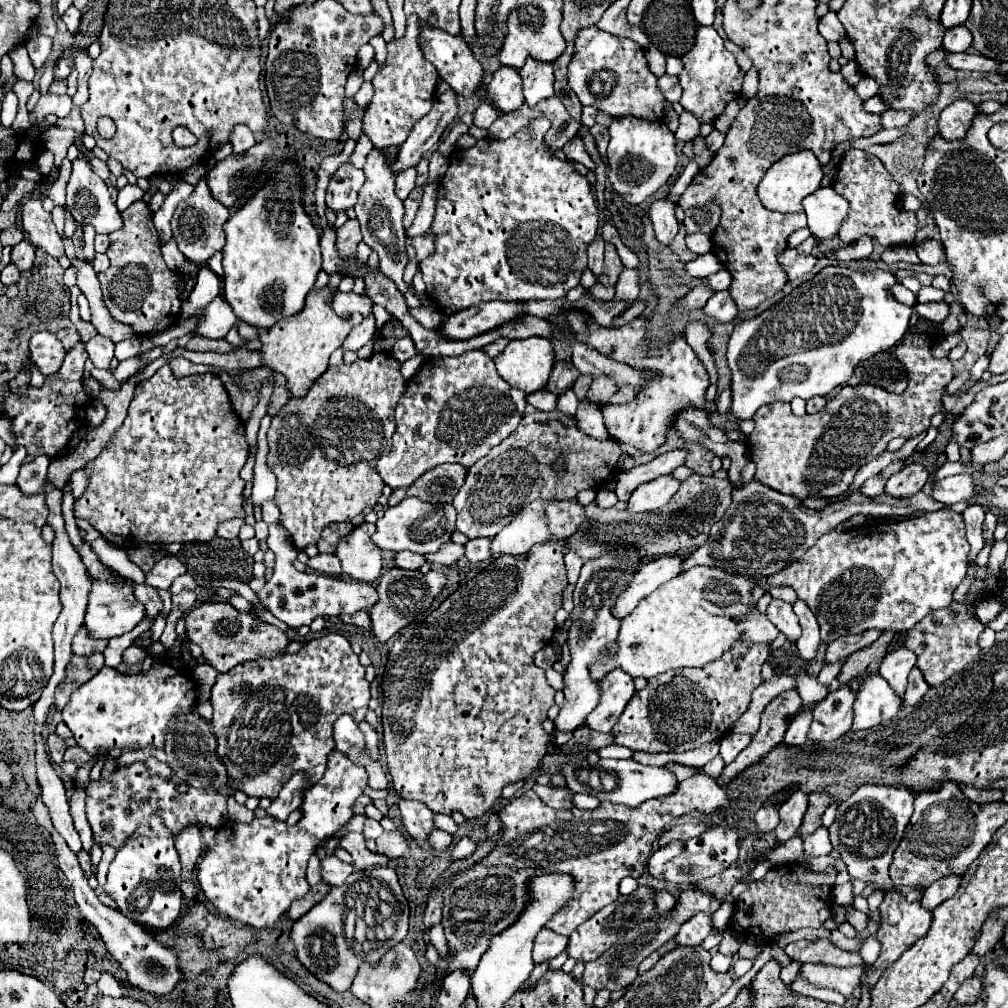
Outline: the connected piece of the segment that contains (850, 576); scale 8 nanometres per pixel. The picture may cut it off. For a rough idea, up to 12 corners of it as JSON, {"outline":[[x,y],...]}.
{"outline":[[950,507],[822,535],[790,585],[822,641],[908,631],[968,569]]}

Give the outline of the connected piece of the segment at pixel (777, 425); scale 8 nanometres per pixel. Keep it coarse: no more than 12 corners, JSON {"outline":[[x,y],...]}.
{"outline":[[930,333],[894,347],[902,395],[842,389],[802,417],[768,403],[754,479],[836,497],[896,437],[928,431],[954,375]]}

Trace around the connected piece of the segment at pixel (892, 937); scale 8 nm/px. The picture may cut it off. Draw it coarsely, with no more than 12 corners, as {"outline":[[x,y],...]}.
{"outline":[[924,887],[884,895],[882,943],[874,985],[888,965],[928,933],[932,911],[922,907]]}

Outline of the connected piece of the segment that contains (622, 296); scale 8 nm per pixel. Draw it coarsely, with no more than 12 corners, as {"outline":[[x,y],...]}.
{"outline":[[624,269],[616,283],[614,299],[638,297],[638,271]]}

